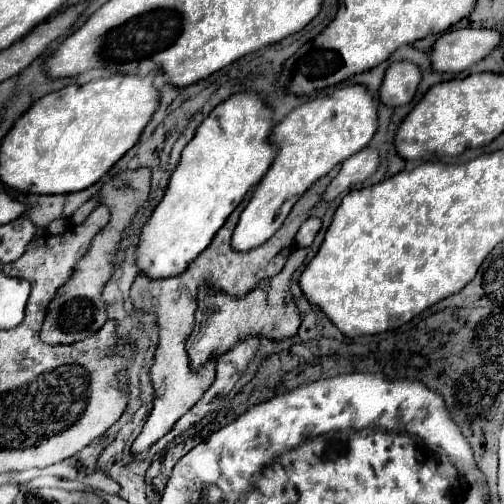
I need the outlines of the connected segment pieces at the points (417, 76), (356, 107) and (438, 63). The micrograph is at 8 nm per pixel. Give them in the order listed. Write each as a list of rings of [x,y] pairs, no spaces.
[[[411,61],[391,63],[379,89],[379,101],[385,103],[387,107],[399,107],[411,103],[421,83],[421,77],[423,71]]]
[[[345,85],[295,107],[281,123],[275,125],[273,143],[279,145],[279,153],[239,217],[233,231],[235,249],[249,251],[263,245],[271,235],[275,235],[295,201],[311,187],[313,181],[367,147],[379,127],[377,105],[377,97],[365,85]]]
[[[497,29],[447,31],[433,45],[431,63],[437,73],[461,73],[485,59],[501,43]]]

